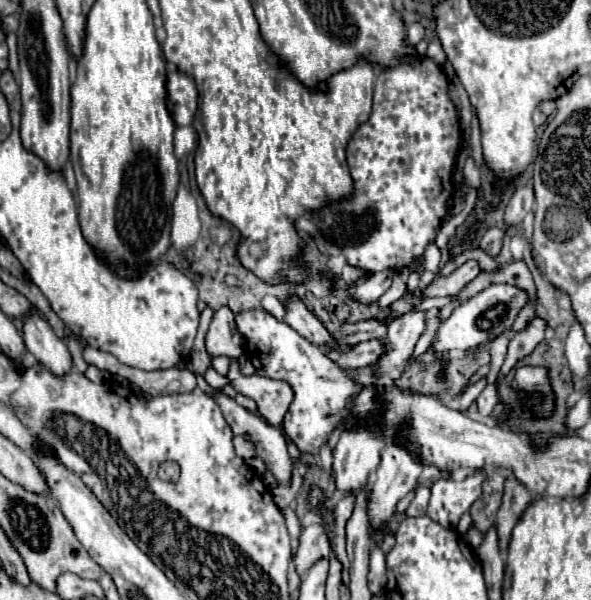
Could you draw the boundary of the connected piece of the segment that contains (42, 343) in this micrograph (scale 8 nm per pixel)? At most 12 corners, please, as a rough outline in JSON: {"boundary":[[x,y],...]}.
{"boundary":[[39,314],[25,318],[27,350],[51,374],[73,370],[67,344]]}

